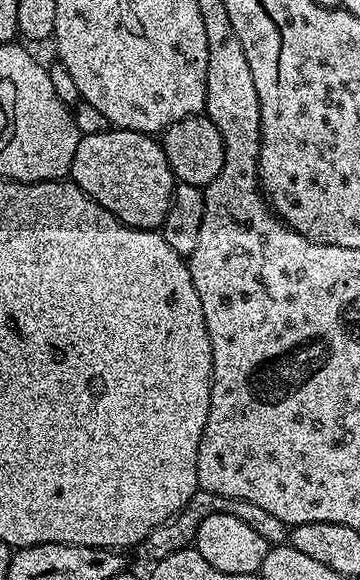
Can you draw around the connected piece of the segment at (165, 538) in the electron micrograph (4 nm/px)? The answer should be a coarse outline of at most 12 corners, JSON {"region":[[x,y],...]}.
{"region":[[199,489],[183,510],[145,538],[156,561],[190,546],[207,517],[239,517],[271,545],[286,523],[267,509]]}

